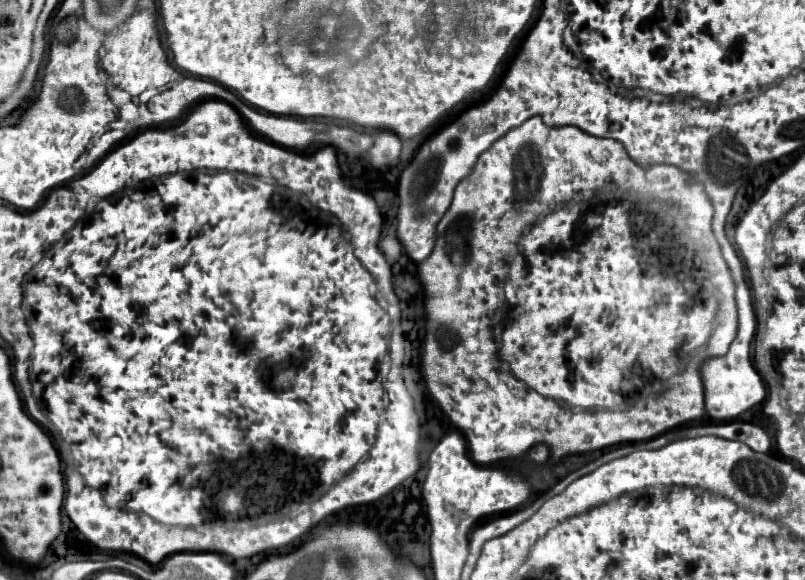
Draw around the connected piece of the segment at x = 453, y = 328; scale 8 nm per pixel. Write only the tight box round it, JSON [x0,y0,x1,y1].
[418,117,738,465]

